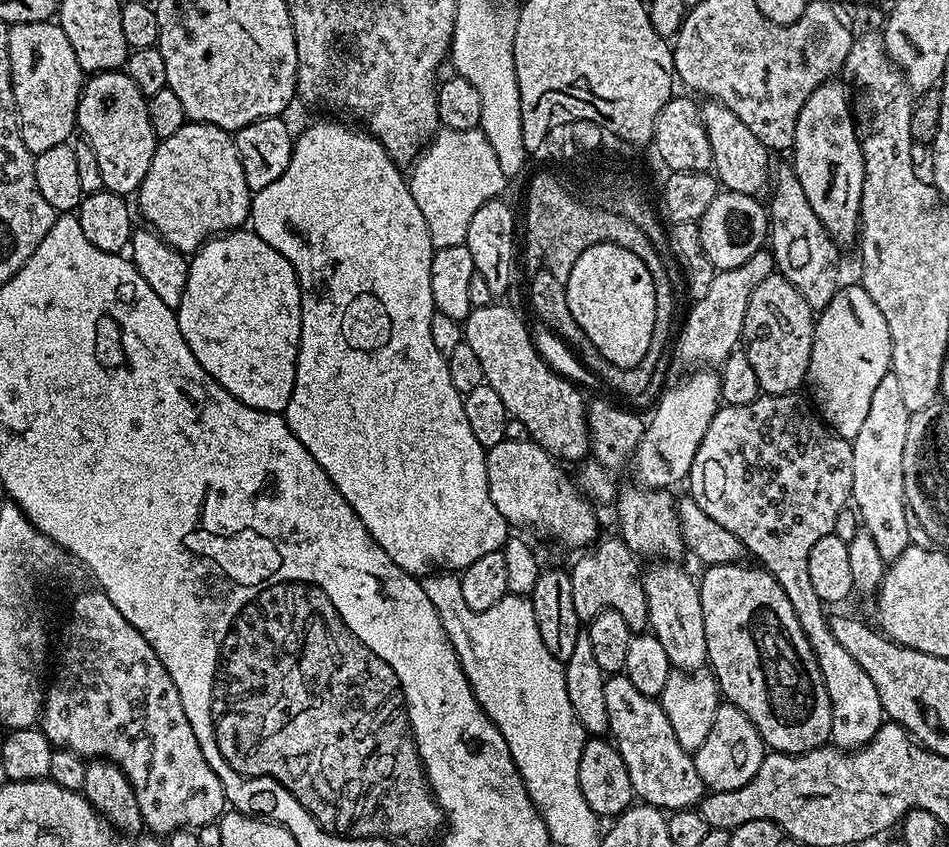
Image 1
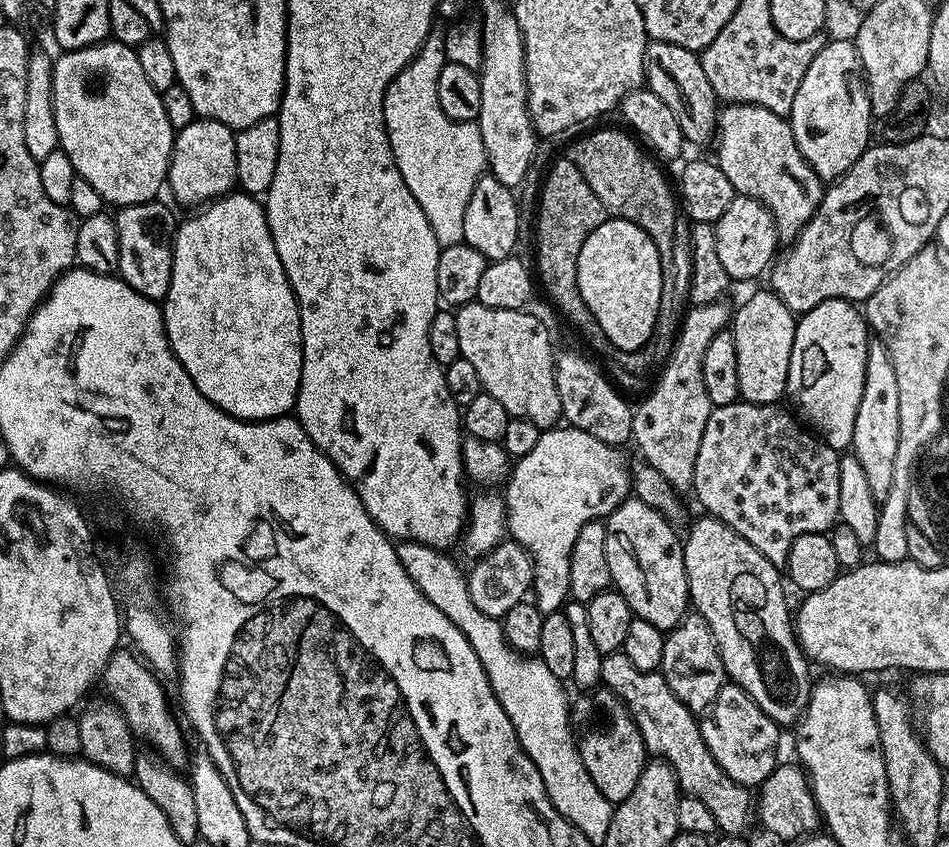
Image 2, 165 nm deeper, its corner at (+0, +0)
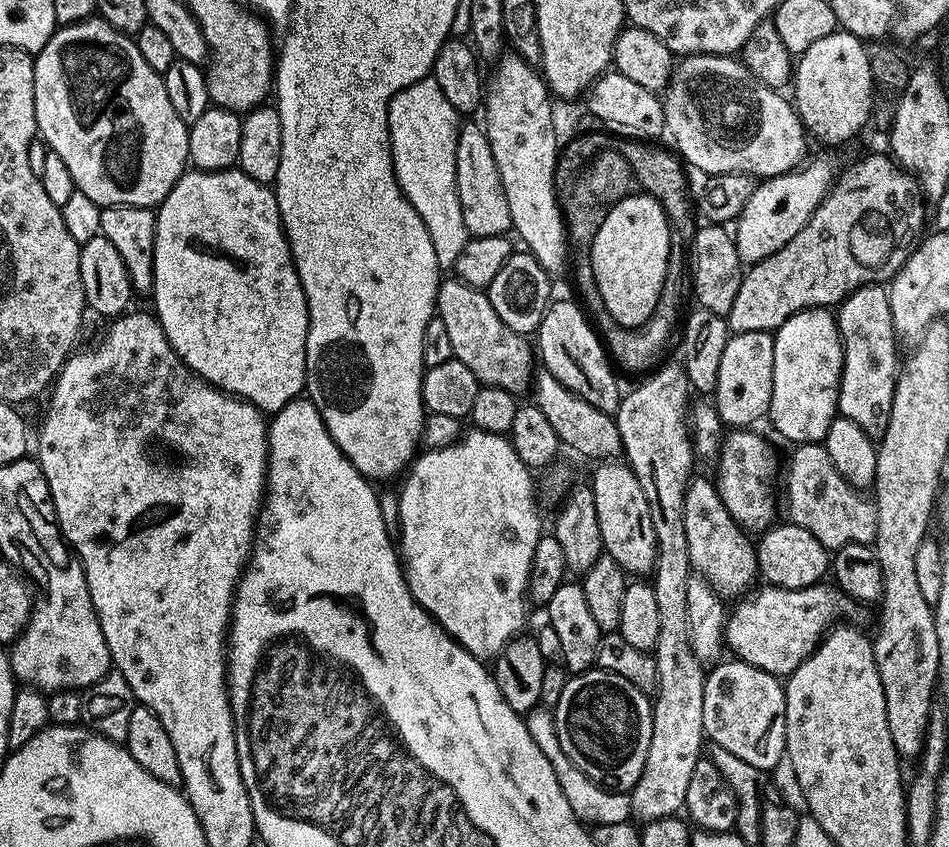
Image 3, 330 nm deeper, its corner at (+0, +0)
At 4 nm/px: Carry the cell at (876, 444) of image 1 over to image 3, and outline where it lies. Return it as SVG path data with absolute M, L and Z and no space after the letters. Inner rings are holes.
M878 284L861 286L840 303L834 315L844 351L838 390L839 415L850 418L850 422L858 422L868 436L879 438L890 422L890 406L894 402L898 375L898 338L893 330L887 287Z

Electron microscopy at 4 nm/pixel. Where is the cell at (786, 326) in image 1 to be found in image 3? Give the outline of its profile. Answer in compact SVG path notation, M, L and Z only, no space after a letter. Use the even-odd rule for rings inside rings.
M738 332L729 335L726 350L722 350L722 363L718 365L718 386L714 405L721 422L729 429L751 429L755 420L763 421L768 415L770 394L774 390L774 335L772 332Z

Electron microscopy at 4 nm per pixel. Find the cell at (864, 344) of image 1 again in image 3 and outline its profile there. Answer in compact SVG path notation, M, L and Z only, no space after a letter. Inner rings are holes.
M807 308L796 312L782 326L774 332L774 390L770 394L770 406L768 407L767 423L772 423L772 428L784 440L789 440L792 446L802 444L819 444L826 438L826 430L830 430L830 422L834 422L838 415L838 390L840 389L840 375L844 365L844 351L842 350L842 338L836 325L836 317L826 308Z

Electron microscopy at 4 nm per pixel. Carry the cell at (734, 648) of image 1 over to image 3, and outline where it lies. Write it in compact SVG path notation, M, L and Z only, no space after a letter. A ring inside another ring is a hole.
M696 474L689 480L684 494L682 522L686 526L686 542L693 569L704 576L710 586L714 586L721 598L743 597L757 583L755 580L758 580L756 545L750 539L749 533L734 522L726 506L722 506L722 498L709 477L707 480Z

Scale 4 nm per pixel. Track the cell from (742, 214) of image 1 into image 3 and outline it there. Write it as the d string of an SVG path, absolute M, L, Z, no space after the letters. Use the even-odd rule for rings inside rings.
M810 160L791 172L769 176L757 183L754 194L750 194L750 202L742 206L734 221L736 249L741 261L754 265L782 250L782 246L786 246L786 242L790 242L790 238L810 222L810 214L814 214L814 210L818 210L820 203L828 197L828 191L837 179L838 168L828 160Z

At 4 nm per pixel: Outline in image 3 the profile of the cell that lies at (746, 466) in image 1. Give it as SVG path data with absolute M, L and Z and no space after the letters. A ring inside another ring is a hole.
M738 428L723 437L720 455L714 461L714 483L722 498L722 506L745 532L763 534L777 523L778 492L772 489L772 471L776 468L776 452L756 433L756 430Z

